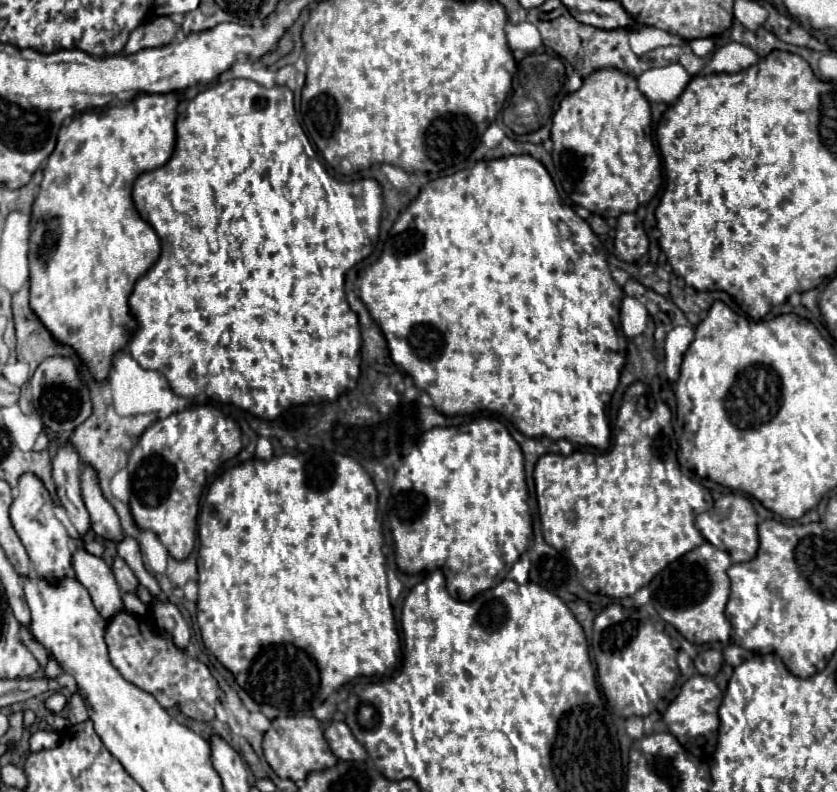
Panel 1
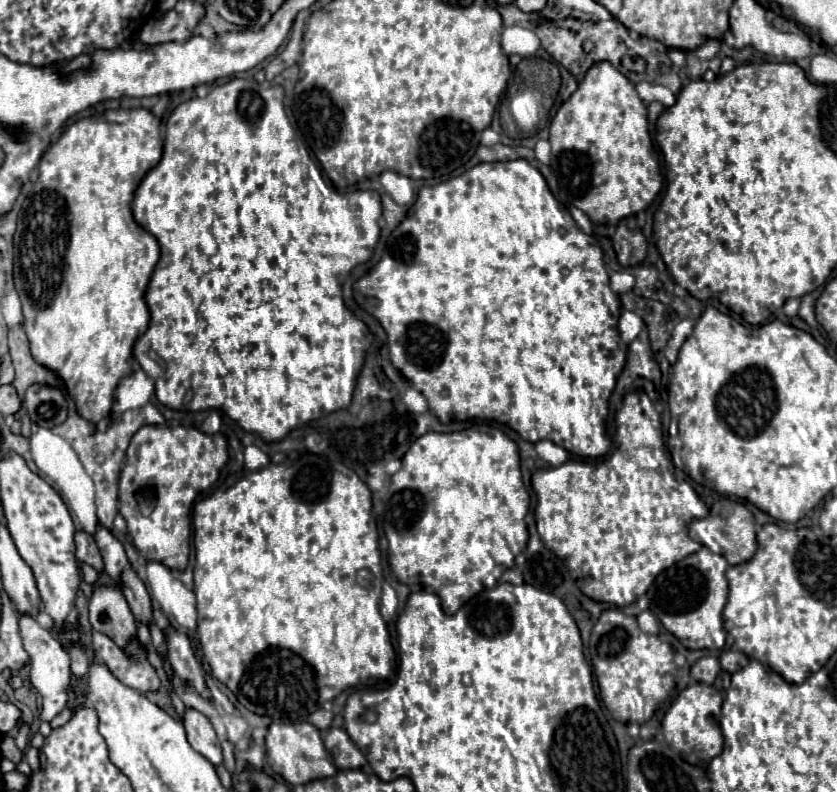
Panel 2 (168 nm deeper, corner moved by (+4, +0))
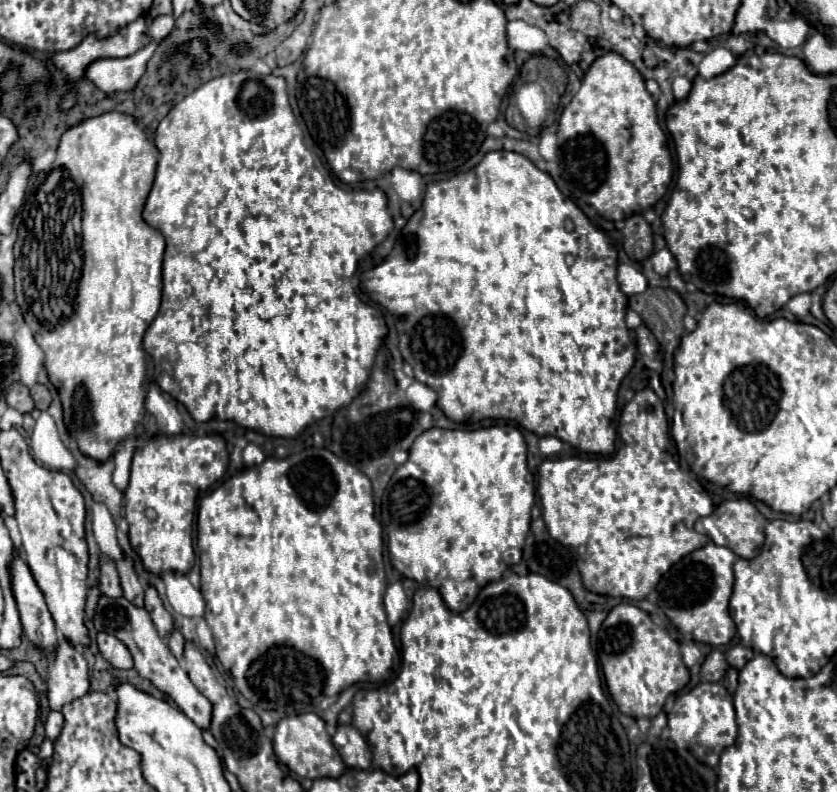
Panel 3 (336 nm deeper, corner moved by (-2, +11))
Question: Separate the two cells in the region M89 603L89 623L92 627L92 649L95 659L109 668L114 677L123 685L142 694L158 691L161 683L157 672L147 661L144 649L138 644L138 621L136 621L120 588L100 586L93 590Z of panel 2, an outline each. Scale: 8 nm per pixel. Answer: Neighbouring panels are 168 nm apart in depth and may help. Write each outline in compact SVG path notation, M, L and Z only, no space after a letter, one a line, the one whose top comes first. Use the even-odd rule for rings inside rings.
M100 586L93 590L89 603L89 623L92 631L107 635L120 649L138 640L136 621L120 588Z
M93 631L91 642L95 659L107 666L123 685L142 694L160 689L157 672L147 661L144 649L137 641L132 641L126 649L120 649L107 635Z

